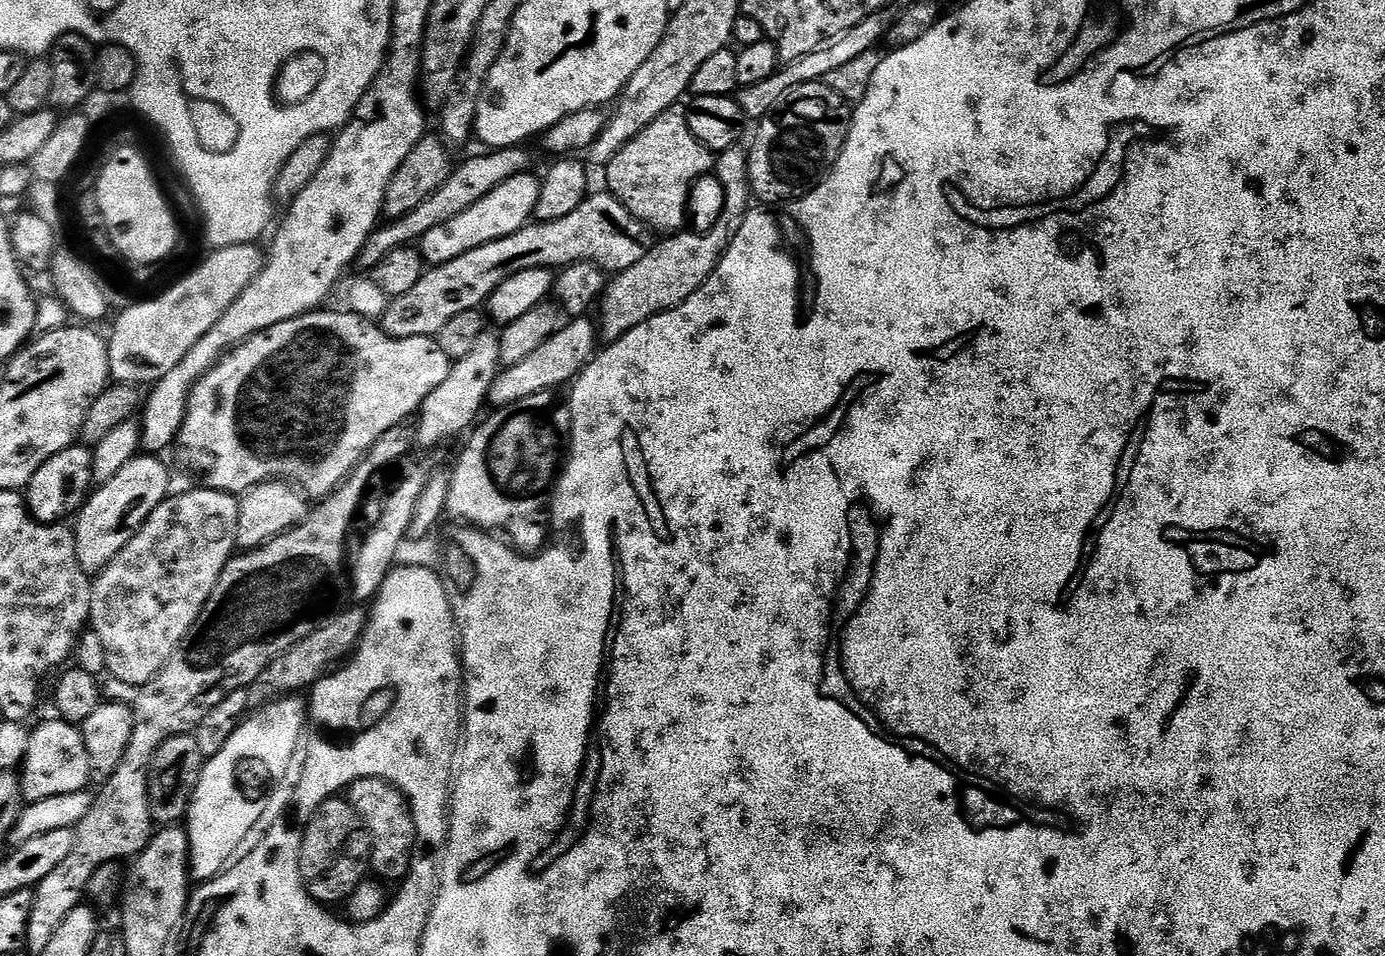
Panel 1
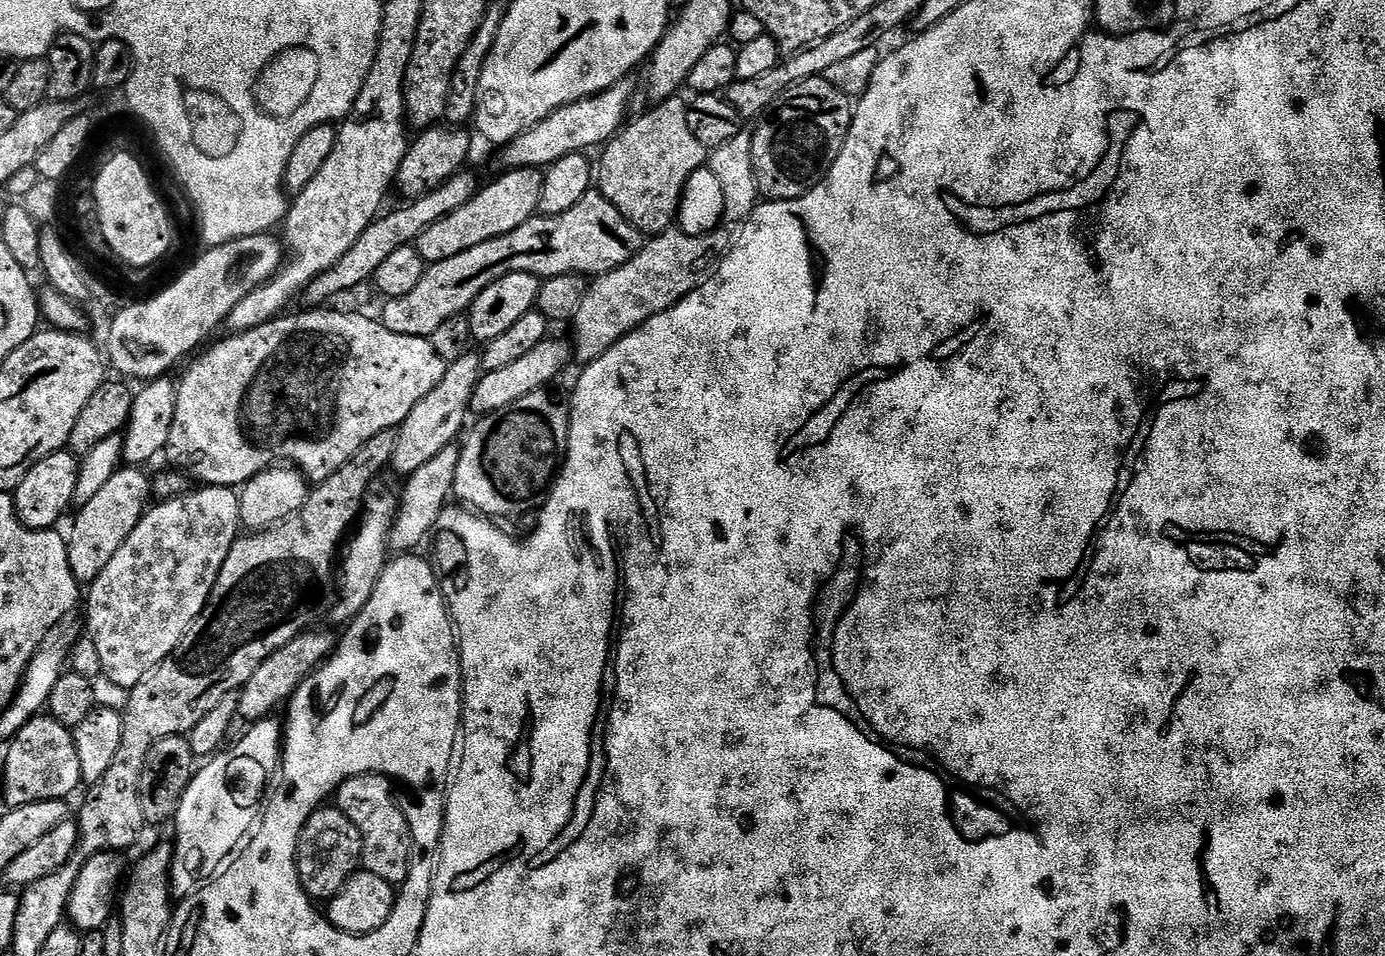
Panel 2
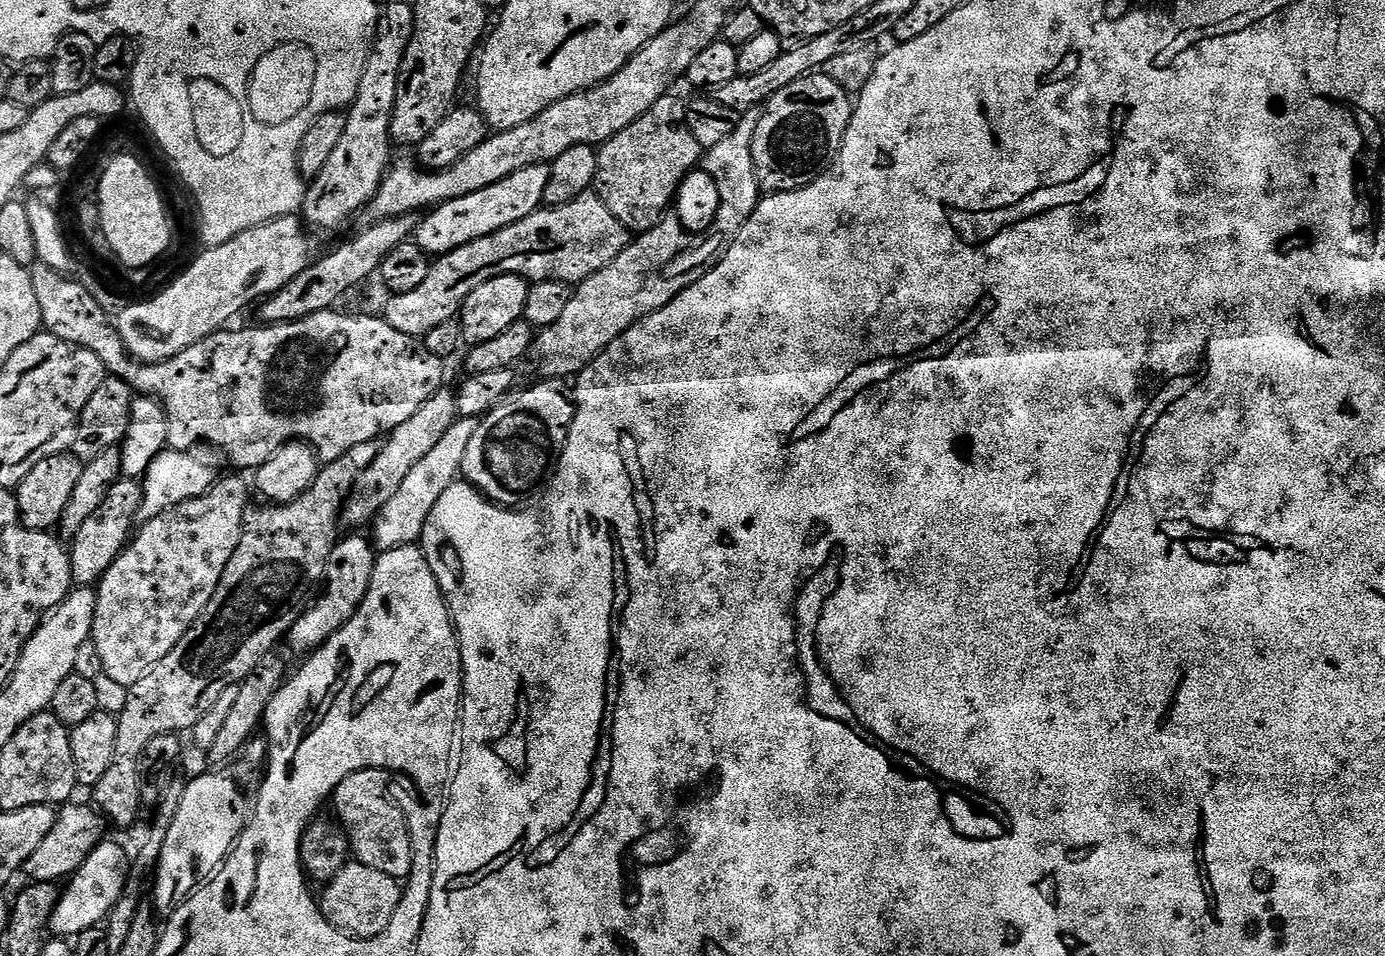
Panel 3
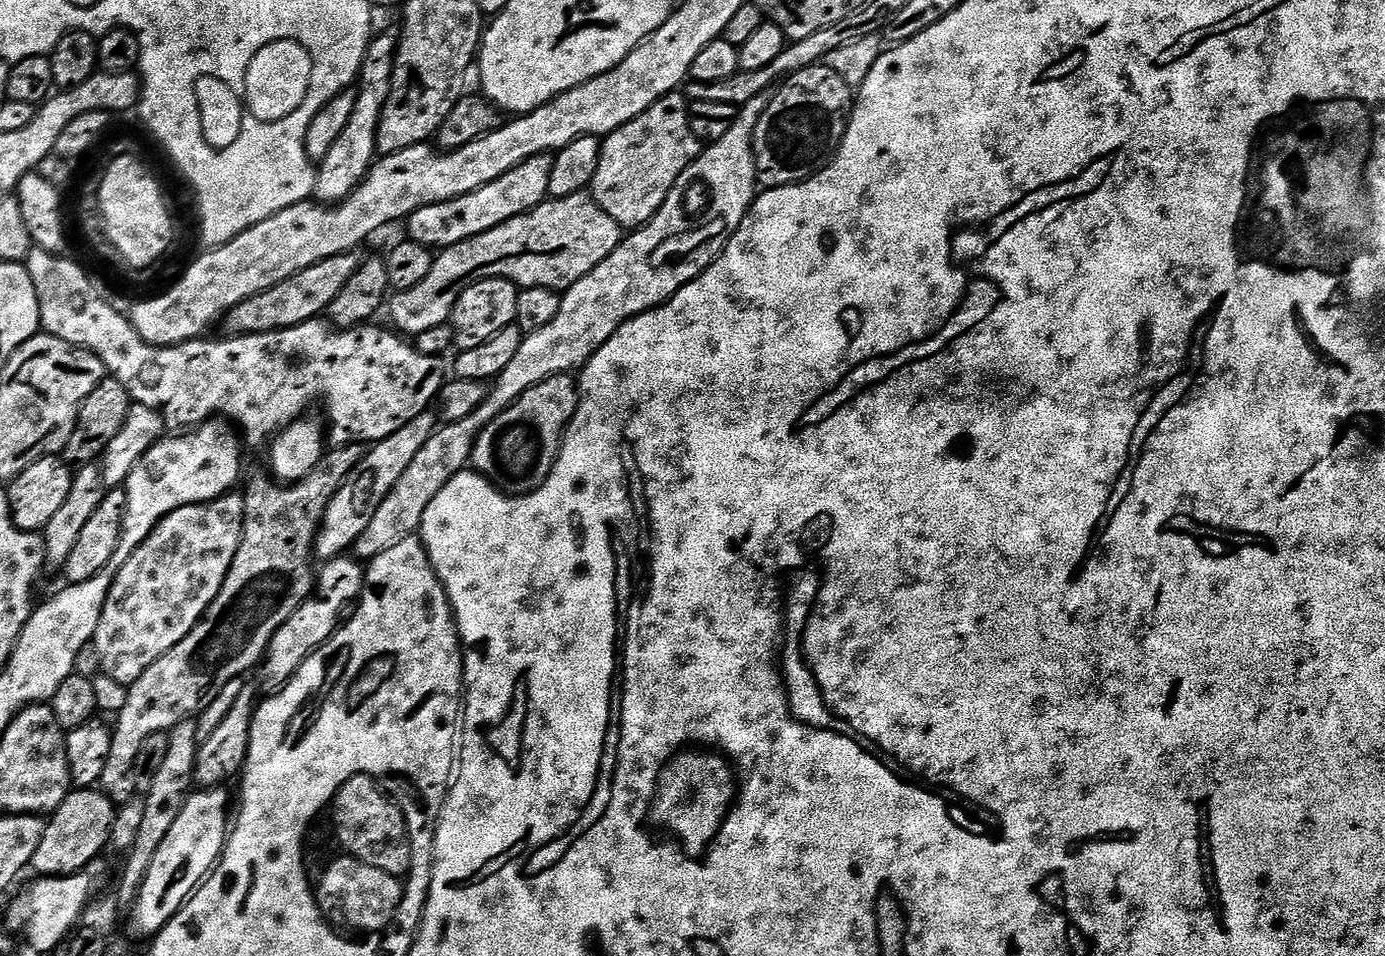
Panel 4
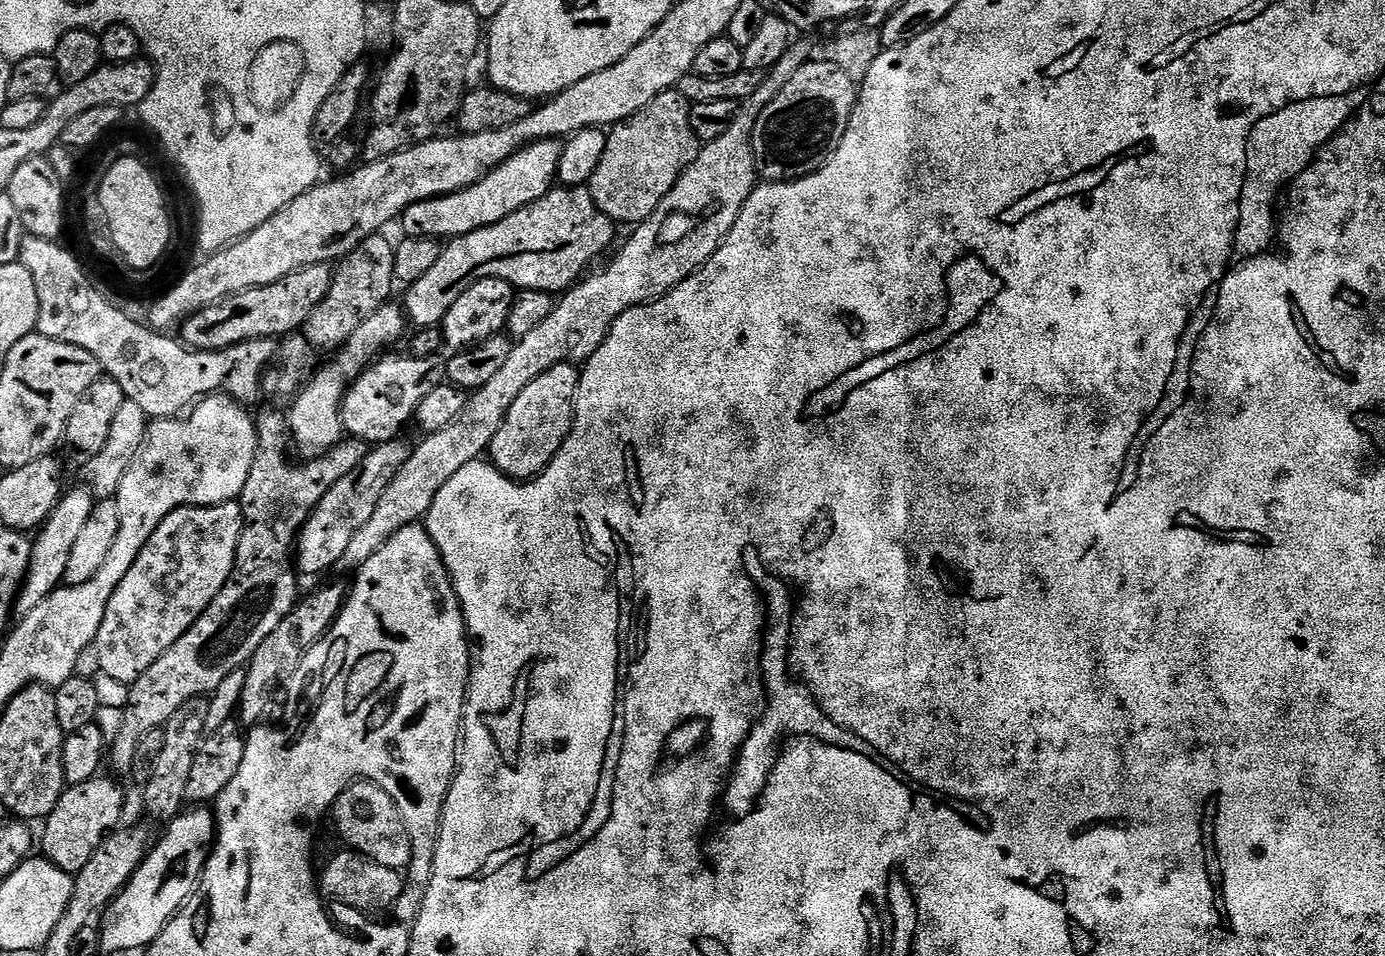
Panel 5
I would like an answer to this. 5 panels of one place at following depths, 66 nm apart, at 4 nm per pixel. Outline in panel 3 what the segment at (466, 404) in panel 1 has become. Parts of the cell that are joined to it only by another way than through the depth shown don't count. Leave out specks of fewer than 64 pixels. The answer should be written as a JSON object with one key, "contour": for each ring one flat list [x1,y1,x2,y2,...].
{"contour":[[448,386,441,388,426,402,422,402,422,406,418,406,417,412,406,422,402,422,402,426,387,433,386,439,381,443,378,458,374,458,374,462,370,462,370,466,366,466,366,470,358,474,352,493,344,503,342,524,345,529,347,527,348,530,367,529,375,521,382,506,386,506,386,502,394,498,406,474,410,474,410,470,414,470,414,466,418,466,418,462,422,462,422,458,426,458,426,453,441,440,442,434,450,430,452,423,458,419,456,392,450,388]]}

